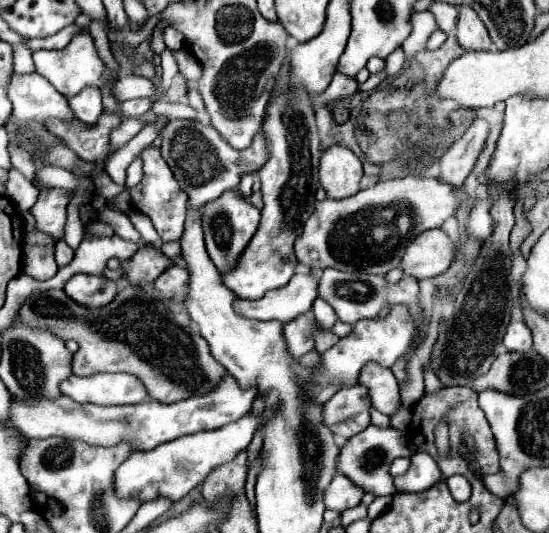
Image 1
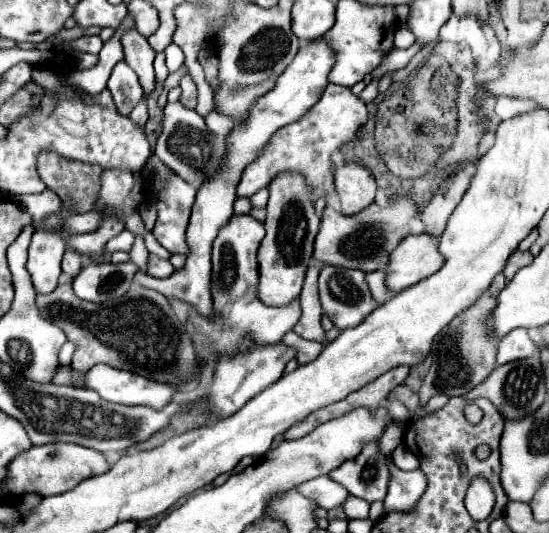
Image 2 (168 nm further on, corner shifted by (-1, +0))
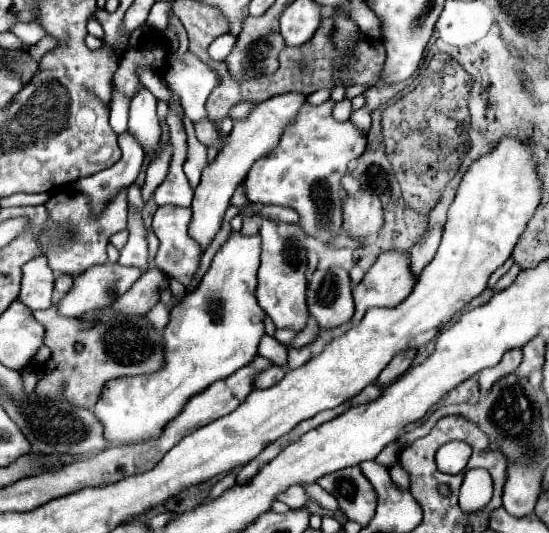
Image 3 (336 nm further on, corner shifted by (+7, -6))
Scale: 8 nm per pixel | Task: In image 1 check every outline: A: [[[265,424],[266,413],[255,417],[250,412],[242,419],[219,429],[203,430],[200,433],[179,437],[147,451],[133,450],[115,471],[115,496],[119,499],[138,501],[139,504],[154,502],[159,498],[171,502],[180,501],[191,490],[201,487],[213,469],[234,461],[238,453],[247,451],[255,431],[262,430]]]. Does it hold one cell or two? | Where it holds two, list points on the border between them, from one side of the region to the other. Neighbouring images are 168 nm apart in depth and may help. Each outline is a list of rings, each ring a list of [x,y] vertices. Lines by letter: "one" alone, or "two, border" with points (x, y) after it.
A: one

